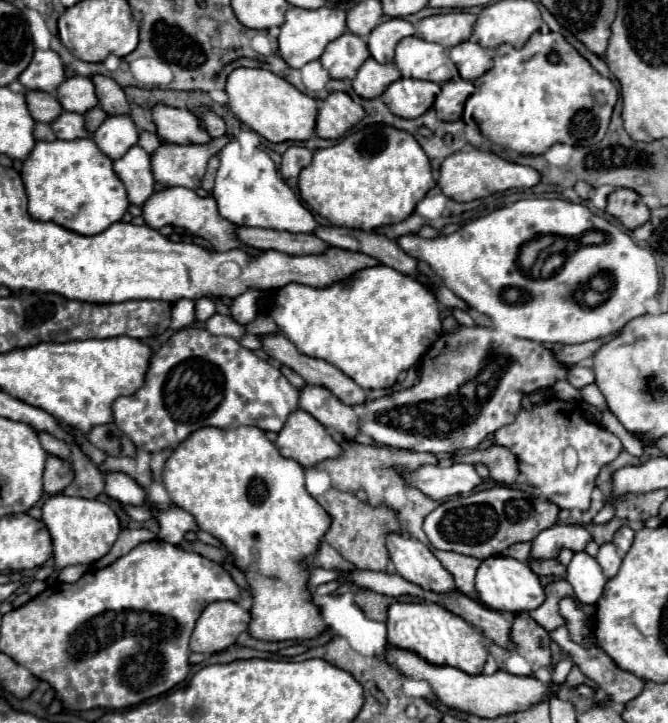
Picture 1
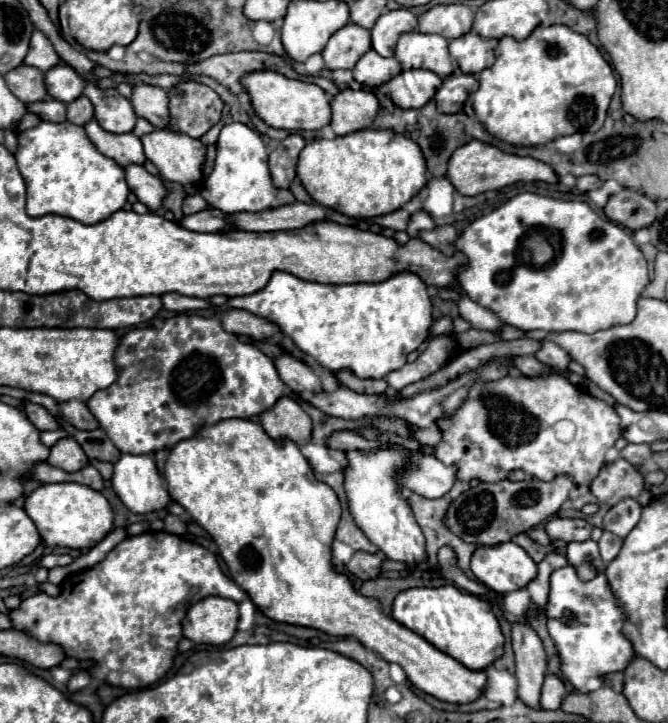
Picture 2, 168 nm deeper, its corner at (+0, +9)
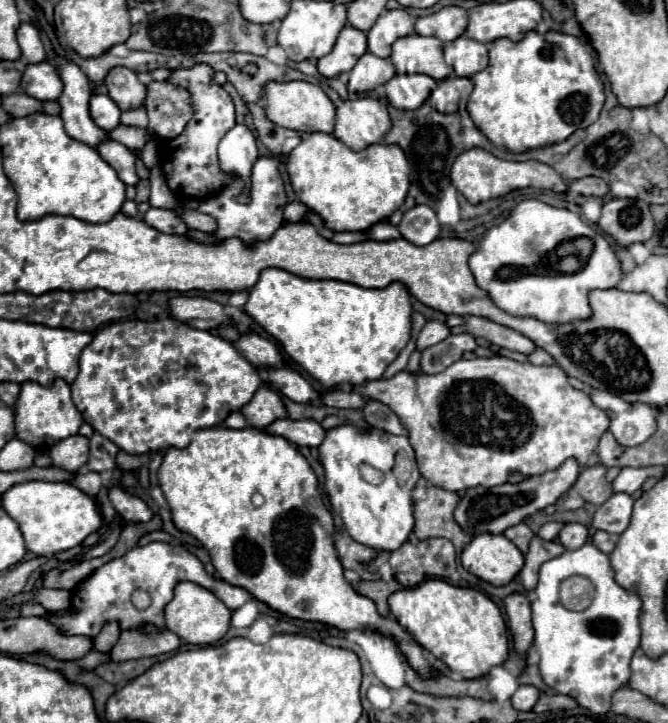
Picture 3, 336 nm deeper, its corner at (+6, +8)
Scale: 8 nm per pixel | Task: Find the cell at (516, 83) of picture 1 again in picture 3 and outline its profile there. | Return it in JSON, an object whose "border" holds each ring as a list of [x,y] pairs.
{"border":[[[541,6],[539,25],[517,43],[509,39],[495,39],[489,49],[487,69],[471,77],[471,81],[475,83],[475,89],[469,97],[465,113],[473,119],[475,127],[491,143],[507,147],[509,151],[515,151],[515,153],[523,153],[527,149],[555,145],[555,143],[565,141],[573,131],[585,129],[591,123],[595,123],[605,103],[603,83],[583,43],[573,35],[553,31],[553,27],[547,23],[543,26],[543,17]]]}

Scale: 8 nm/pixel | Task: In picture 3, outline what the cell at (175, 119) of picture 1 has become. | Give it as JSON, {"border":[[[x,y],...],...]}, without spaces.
{"border":[[[115,67],[105,75],[107,95],[117,103],[121,111],[139,107],[145,103],[145,85],[127,67]]]}

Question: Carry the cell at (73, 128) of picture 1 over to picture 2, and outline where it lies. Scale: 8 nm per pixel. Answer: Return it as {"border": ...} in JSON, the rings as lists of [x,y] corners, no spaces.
{"border":[[[43,100],[41,104],[29,104],[27,106],[29,112],[37,114],[41,120],[49,120],[49,122],[65,122],[67,120],[67,104],[59,102],[59,100]]]}

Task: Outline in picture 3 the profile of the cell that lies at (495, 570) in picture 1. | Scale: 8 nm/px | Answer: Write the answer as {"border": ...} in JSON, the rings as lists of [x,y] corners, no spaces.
{"border":[[[481,533],[461,553],[461,565],[491,585],[509,583],[523,567],[523,553],[505,537]]]}

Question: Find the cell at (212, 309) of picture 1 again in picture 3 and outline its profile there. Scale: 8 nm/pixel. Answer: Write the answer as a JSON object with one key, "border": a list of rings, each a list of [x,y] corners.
{"border":[[[265,269],[259,281],[251,287],[243,309],[323,387],[335,387],[339,383],[363,385],[365,381],[381,379],[385,369],[397,359],[399,351],[411,337],[411,297],[401,283],[391,283],[385,289],[361,291],[361,287],[353,283],[335,279],[305,279],[283,269]]]}

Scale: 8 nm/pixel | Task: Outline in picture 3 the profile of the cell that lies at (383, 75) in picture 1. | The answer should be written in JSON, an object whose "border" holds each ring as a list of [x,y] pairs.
{"border":[[[365,53],[357,65],[349,71],[349,93],[367,93],[377,85],[387,83],[395,75],[395,67],[391,59],[375,57],[373,53]]]}

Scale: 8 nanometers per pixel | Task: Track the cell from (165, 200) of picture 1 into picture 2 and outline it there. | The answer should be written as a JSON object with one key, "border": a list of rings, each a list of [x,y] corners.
{"border":[[[137,164],[125,168],[125,176],[127,176],[129,190],[139,198],[139,202],[143,202],[151,212],[161,208],[169,190],[165,188],[159,176],[151,176],[143,166]]]}

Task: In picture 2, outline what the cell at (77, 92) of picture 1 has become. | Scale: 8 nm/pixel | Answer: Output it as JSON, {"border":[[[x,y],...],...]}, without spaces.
{"border":[[[57,64],[45,74],[45,86],[51,98],[69,104],[83,94],[85,80],[69,64]]]}

